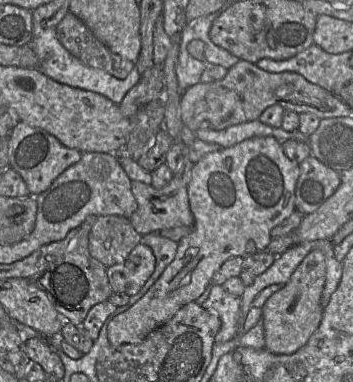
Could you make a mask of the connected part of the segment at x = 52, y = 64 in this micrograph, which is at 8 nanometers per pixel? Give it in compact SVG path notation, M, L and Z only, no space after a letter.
M33 23L33 37L29 45L39 59L38 69L43 74L58 83L99 93L117 105L122 102L125 95L136 86L142 78L142 75L136 67L132 69L125 79L120 80L101 69L85 65L60 43L57 38L56 28L54 27L42 28Z

